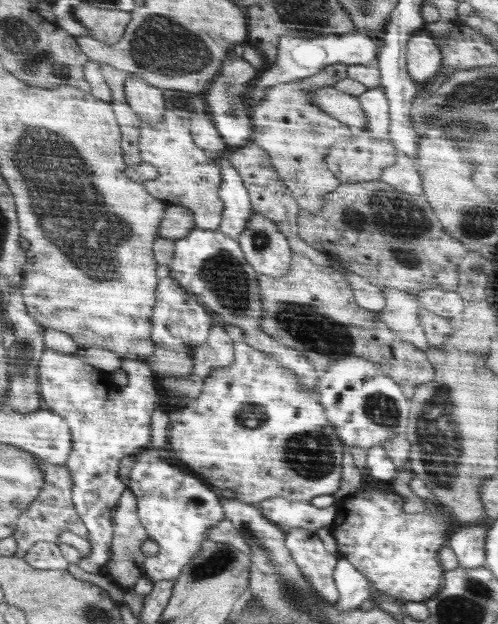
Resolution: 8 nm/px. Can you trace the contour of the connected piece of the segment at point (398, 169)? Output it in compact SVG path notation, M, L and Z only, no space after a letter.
M397 152L397 162L384 169L383 176L379 179L401 192L412 194L412 196L421 195L423 194L422 180L417 174L415 165L416 163L409 160L409 156L405 156L403 152Z

